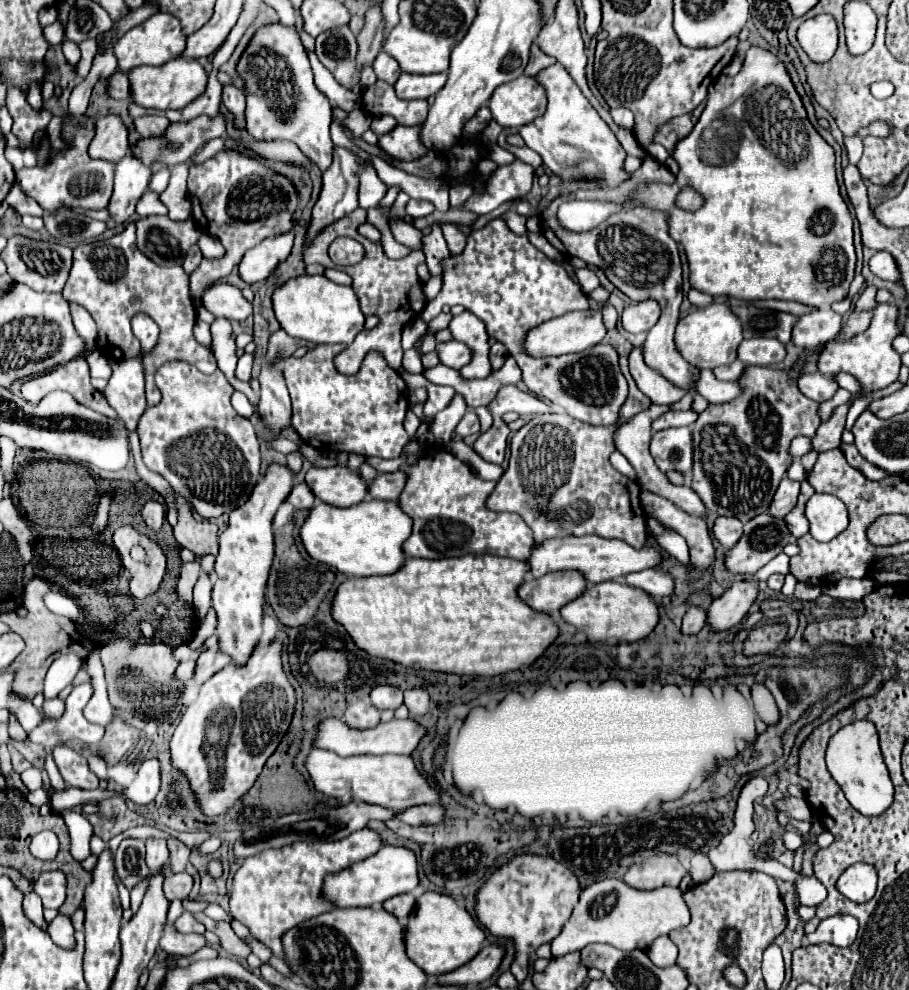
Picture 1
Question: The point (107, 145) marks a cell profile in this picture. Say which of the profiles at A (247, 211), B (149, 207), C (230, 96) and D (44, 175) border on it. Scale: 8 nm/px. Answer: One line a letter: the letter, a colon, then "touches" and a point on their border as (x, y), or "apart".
A: apart
B: apart
C: apart
D: touches (88, 147)

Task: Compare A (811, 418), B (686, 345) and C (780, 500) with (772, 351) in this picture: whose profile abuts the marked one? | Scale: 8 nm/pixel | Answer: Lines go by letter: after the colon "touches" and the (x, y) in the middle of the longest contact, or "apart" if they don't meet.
A: touches (759, 365)
B: touches (737, 348)
C: apart

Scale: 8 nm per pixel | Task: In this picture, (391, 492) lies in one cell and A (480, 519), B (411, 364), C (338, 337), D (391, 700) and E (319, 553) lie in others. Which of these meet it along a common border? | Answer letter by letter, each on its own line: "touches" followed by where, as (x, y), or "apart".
A: touches (405, 482)
B: apart
C: apart
D: apart
E: touches (383, 499)

